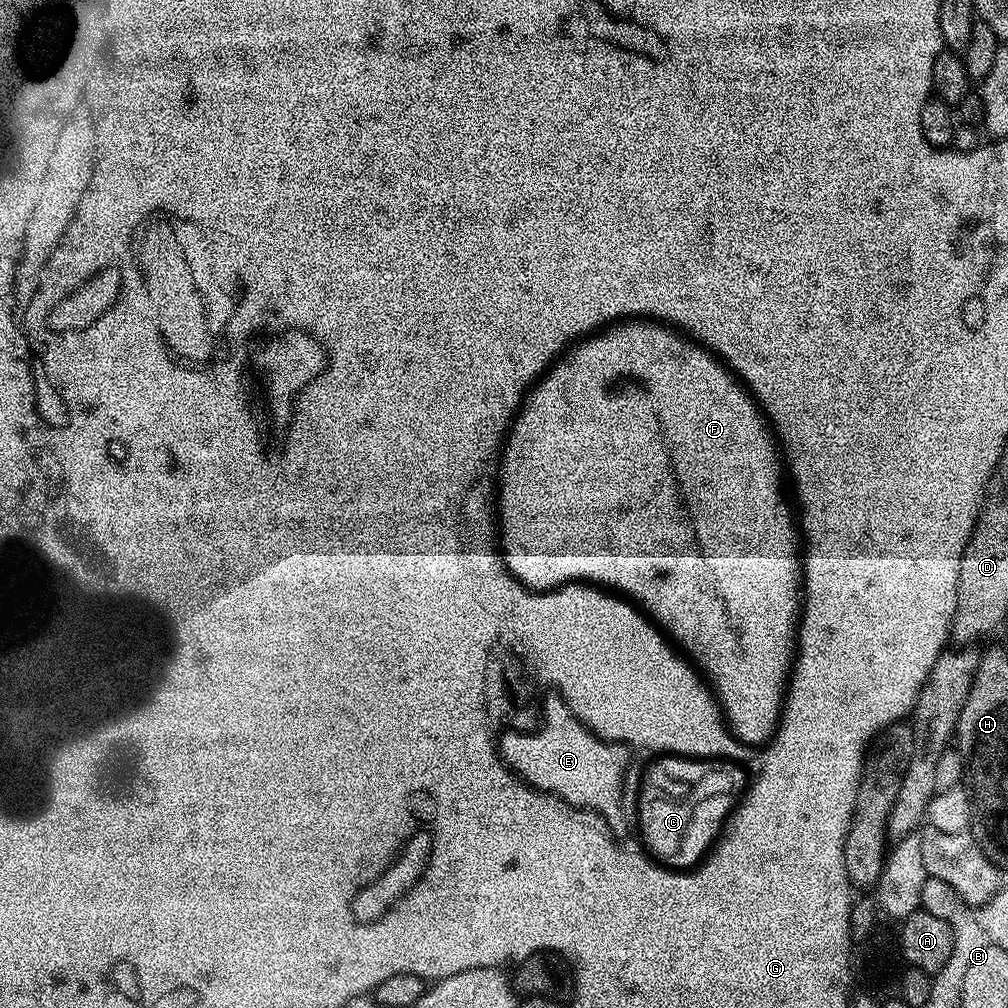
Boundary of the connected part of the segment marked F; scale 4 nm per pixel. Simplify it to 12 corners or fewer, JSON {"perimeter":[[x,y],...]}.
{"perimeter":[[620,322],[525,395],[498,544],[639,605],[776,733],[802,552],[773,429]]}

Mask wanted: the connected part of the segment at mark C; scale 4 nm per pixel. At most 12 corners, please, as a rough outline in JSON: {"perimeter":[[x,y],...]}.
{"perimeter":[[639,745],[635,847],[696,875],[757,779],[738,758]]}

